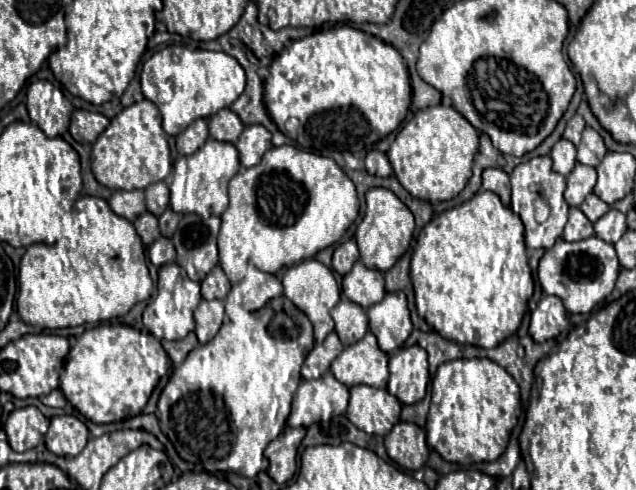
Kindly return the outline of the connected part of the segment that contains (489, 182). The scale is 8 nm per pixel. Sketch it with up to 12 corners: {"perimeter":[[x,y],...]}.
{"perimeter":[[498,168],[484,170],[482,190],[510,204],[510,178]]}

